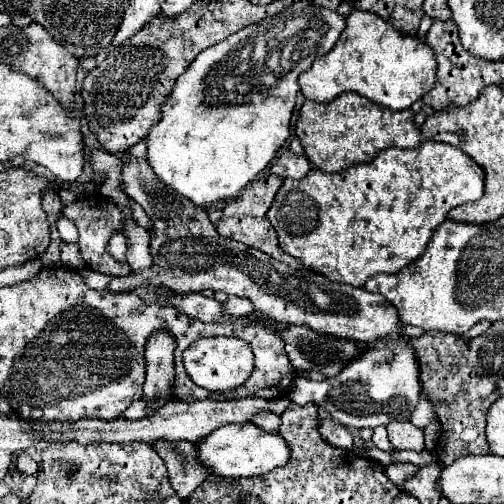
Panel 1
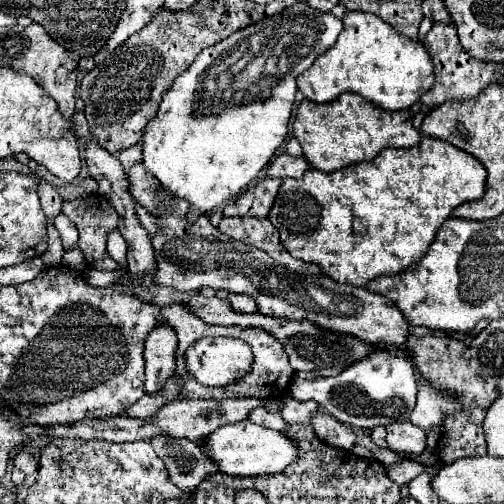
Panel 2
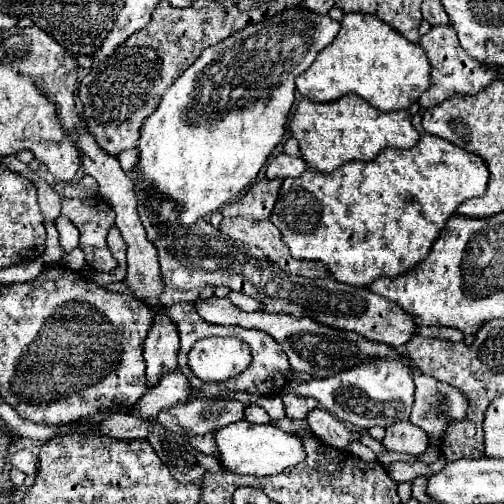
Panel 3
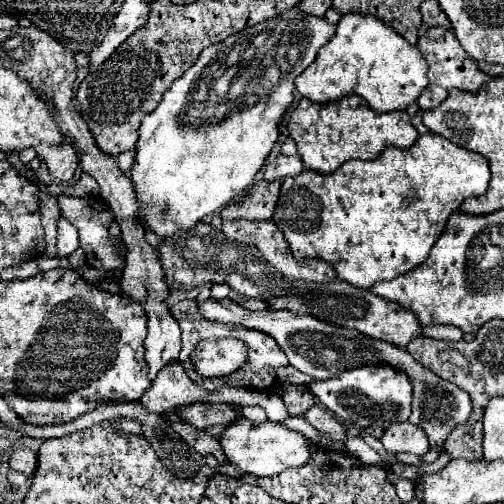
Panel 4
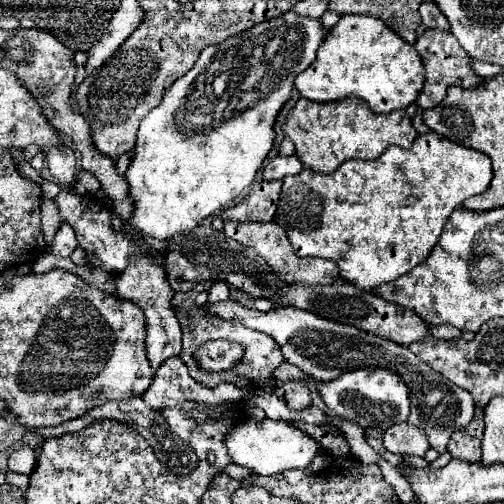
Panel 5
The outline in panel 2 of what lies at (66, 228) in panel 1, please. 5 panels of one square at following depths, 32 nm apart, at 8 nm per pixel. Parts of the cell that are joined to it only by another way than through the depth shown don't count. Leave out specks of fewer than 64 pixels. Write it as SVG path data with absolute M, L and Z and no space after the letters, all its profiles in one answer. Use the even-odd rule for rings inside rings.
M56 216L54 226L56 226L58 232L60 232L60 238L62 238L64 248L70 248L70 246L76 246L76 244L78 244L78 232L76 232L76 226L74 226L66 216Z

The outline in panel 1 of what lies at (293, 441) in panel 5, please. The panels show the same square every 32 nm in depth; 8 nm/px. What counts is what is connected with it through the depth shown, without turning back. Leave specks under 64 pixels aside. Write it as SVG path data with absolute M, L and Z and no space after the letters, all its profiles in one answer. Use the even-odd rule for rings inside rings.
M226 424L218 430L210 432L206 438L196 444L198 462L214 476L220 478L244 478L244 476L260 476L270 472L272 468L284 466L288 462L288 446L280 440L278 434L268 434L256 428L254 424Z

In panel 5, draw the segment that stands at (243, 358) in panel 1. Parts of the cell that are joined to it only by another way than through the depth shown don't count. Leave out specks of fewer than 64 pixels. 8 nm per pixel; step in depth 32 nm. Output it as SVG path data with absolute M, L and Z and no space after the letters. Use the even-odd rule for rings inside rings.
M210 340L196 350L196 362L204 372L224 372L242 360L242 350L244 348L232 340Z

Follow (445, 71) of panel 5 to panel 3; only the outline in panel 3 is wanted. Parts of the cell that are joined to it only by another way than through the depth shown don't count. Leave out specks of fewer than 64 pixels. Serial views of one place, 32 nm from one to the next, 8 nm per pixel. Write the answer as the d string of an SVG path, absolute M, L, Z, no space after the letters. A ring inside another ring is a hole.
M452 24L432 26L430 32L420 38L420 46L424 48L424 52L432 64L432 86L418 100L422 108L434 108L440 102L444 102L456 94L458 96L476 96L490 82L502 78L498 74L498 66L490 66L490 64L482 64L478 60L472 60L472 56L468 56L464 52L464 48L460 48L460 42L458 42L458 36L456 36L456 30L452 28Z

